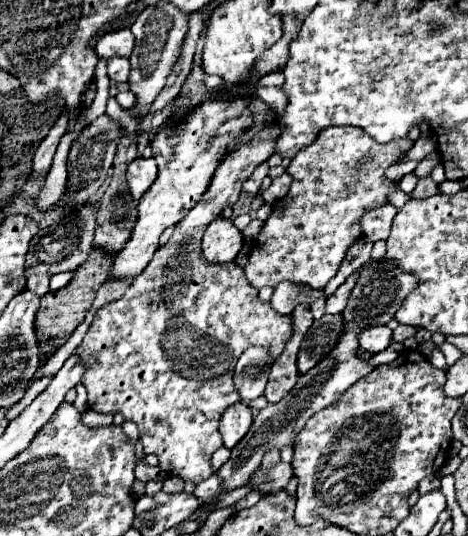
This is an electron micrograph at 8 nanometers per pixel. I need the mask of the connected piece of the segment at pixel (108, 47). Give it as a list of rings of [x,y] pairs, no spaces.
[[[119,29],[115,33],[107,33],[103,35],[97,45],[95,45],[95,51],[99,57],[105,57],[105,59],[111,59],[111,57],[129,57],[131,51],[135,47],[135,37],[129,29]]]

